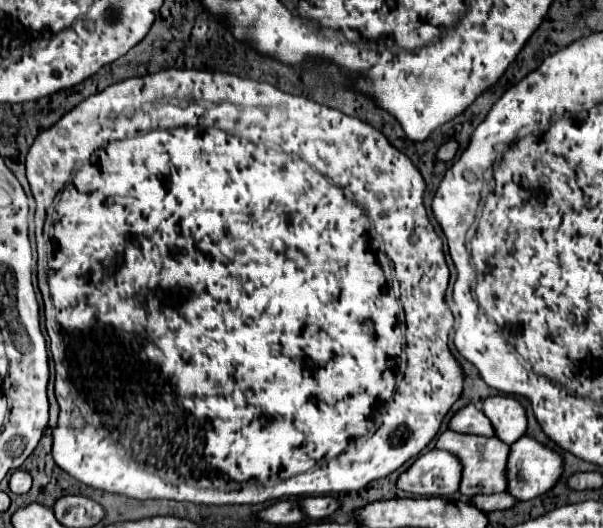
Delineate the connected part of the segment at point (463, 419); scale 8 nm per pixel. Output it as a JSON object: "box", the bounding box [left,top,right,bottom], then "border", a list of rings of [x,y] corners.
{"box":[449,405,493,437],"border":[[[467,405],[459,409],[449,421],[449,429],[457,433],[469,433],[469,435],[487,435],[487,437],[493,435],[493,427],[489,419],[475,405]]]}

